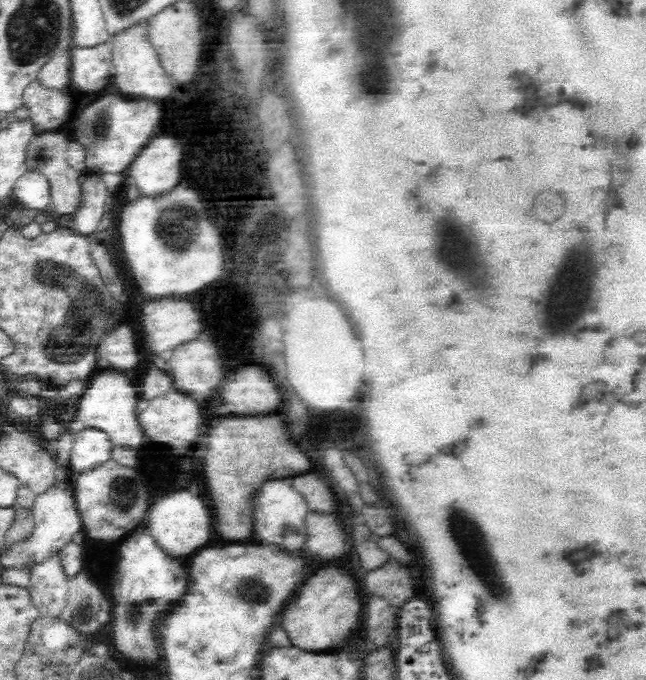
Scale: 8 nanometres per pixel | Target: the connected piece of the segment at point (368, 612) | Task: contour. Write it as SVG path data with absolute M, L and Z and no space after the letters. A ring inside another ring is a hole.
M370 596L363 603L364 624L366 624L366 640L379 647L388 646L388 638L394 632L394 626L390 624L398 612L398 608L392 608L387 600ZM376 632L376 634L374 634Z

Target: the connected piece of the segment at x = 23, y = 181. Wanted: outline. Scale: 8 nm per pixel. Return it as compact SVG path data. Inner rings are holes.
M26 171L12 185L11 194L30 210L44 210L50 207L51 196L46 176L36 171Z

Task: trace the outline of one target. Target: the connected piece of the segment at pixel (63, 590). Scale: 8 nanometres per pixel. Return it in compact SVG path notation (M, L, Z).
M59 554L32 567L26 590L40 617L54 620L61 616L67 603L68 576L64 574Z

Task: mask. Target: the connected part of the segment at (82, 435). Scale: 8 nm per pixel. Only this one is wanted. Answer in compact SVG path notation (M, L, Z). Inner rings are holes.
M85 428L73 434L68 468L71 473L84 473L104 464L111 458L113 446L108 435L96 428Z

